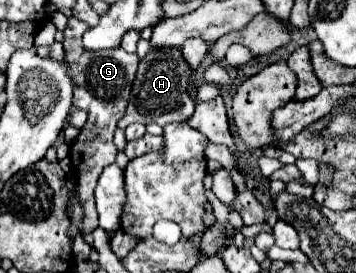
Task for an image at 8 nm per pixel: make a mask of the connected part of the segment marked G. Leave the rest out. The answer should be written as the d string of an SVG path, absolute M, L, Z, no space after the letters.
M71 17L65 29L63 47L65 47L65 61L69 65L67 75L73 79L73 107L87 111L87 121L81 127L81 133L77 135L71 147L71 161L77 177L77 199L83 207L83 219L79 229L93 231L97 229L93 191L103 167L109 163L115 163L117 147L113 143L113 133L117 129L117 121L125 115L125 109L129 105L131 85L135 81L139 59L135 53L127 53L121 47L117 47L115 51L87 51L81 41L87 29L89 27L83 21Z

